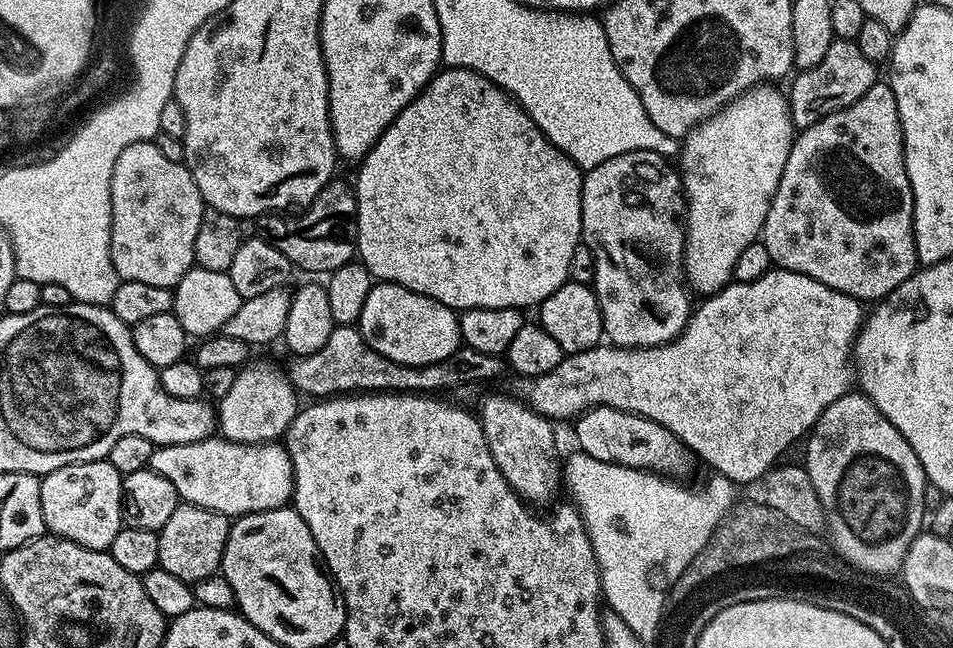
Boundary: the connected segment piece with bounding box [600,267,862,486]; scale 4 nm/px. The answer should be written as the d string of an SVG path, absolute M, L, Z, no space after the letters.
M773 267L762 274L756 281L749 284L733 282L727 288L716 292L713 296L703 301L700 309L693 311L688 317L688 322L678 335L656 342L653 348L629 348L622 346L619 352L608 352L611 343L604 342L600 346L604 349L604 400L600 400L600 408L613 408L630 414L645 416L647 420L658 422L666 426L666 430L673 432L686 447L700 459L705 460L713 469L713 473L726 477L733 485L752 484L763 481L769 475L768 472L776 464L776 459L799 438L811 433L816 419L830 406L838 397L849 391L847 378L850 378L850 366L846 364L846 356L851 355L856 334L862 323L862 312L860 316L861 301L841 292L830 290L830 286L822 286L814 278L806 274L791 272L785 268Z

